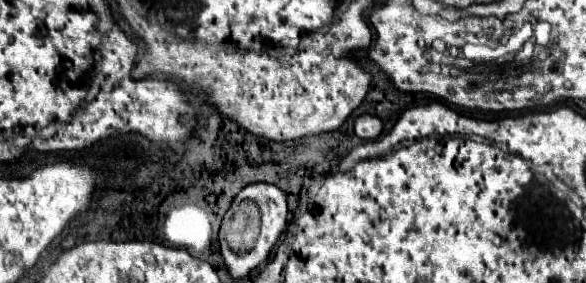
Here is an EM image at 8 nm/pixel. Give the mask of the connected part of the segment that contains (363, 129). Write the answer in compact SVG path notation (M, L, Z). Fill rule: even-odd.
M363 114L355 120L355 134L363 140L373 140L381 134L383 130L383 124L377 116L369 116L369 114Z

